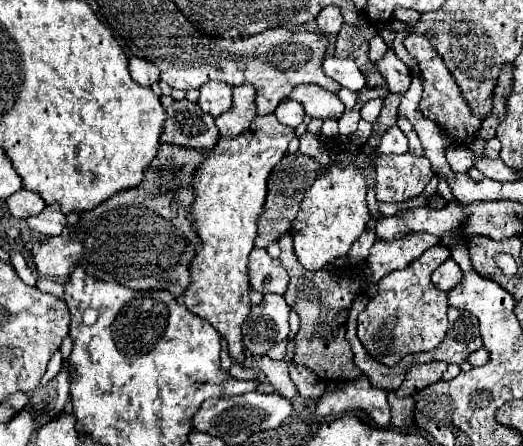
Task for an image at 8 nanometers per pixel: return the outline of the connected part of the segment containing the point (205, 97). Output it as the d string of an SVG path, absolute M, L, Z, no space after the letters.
M208 82L200 88L200 98L198 106L208 112L210 116L220 116L224 114L232 104L232 88L222 82Z

